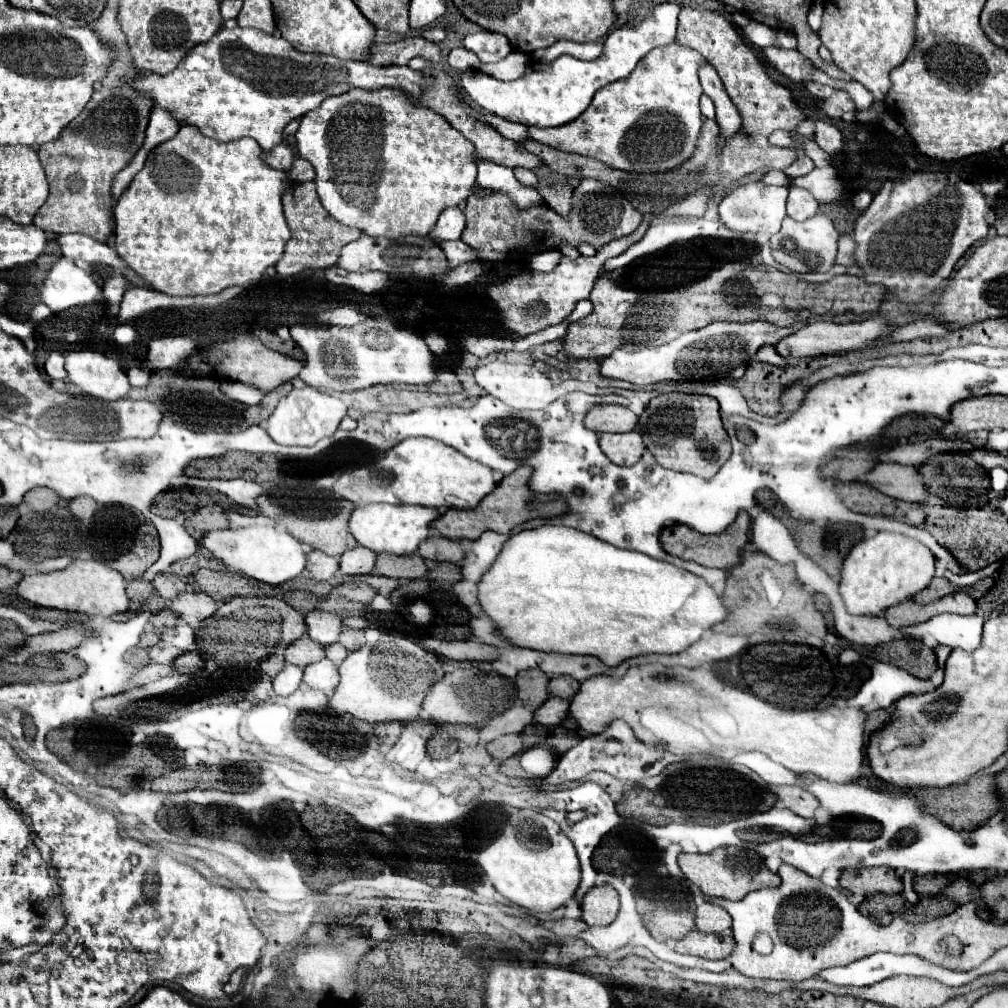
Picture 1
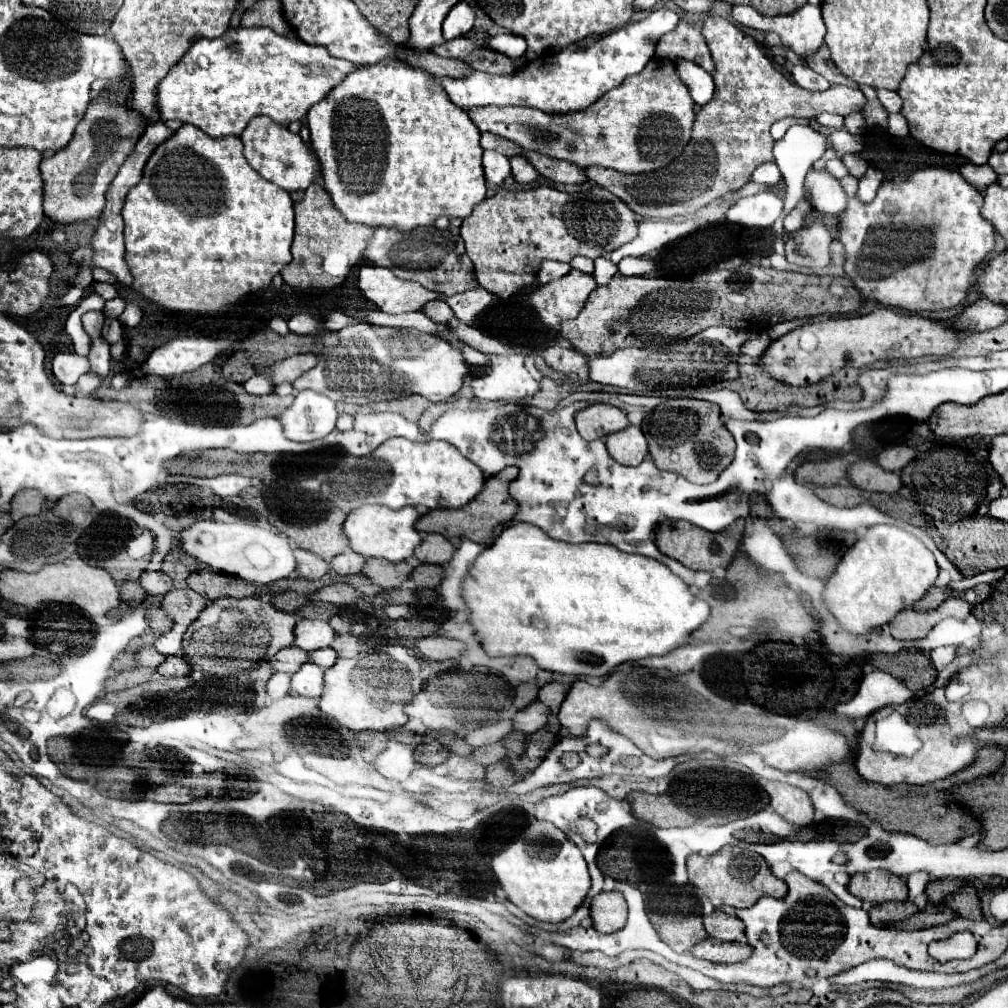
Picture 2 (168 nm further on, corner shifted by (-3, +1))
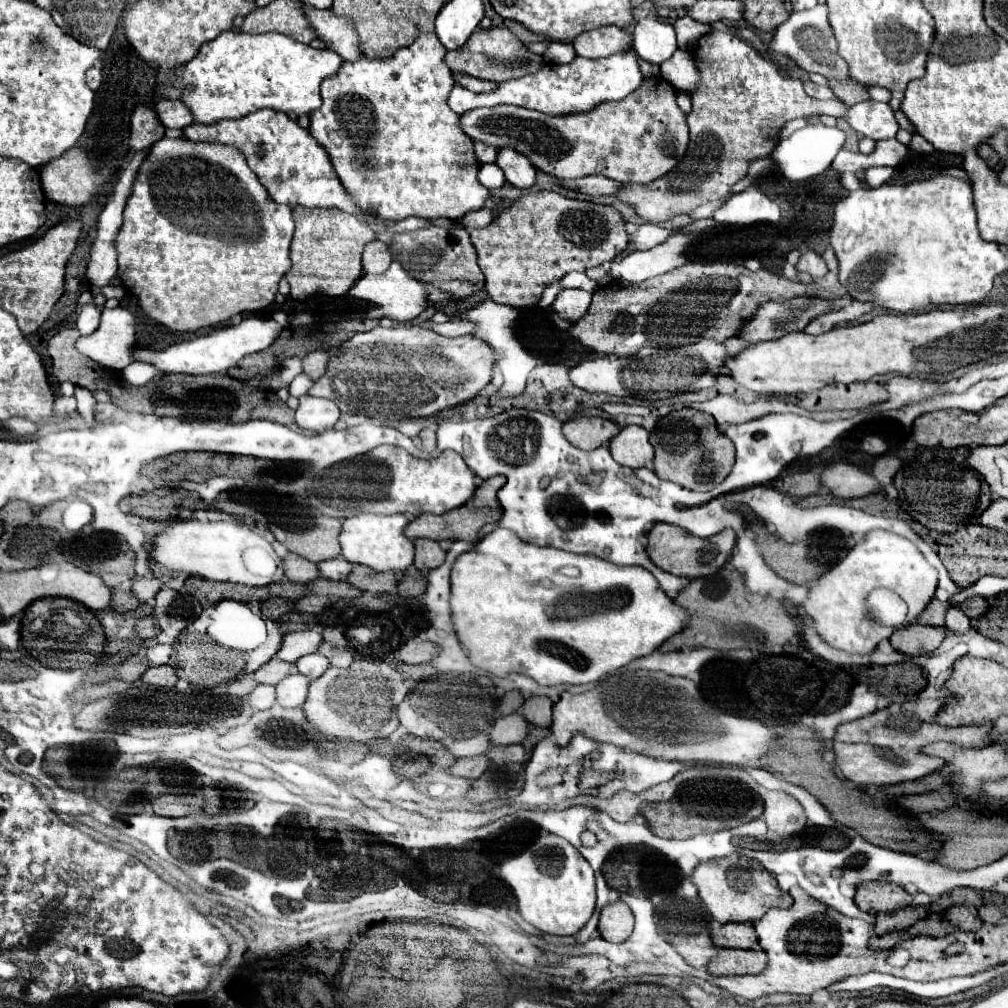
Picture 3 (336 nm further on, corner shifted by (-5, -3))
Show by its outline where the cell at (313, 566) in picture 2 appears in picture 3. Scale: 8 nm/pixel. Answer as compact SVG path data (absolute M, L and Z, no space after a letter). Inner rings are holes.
M289 553L283 559L283 567L285 567L285 575L293 581L293 583L311 583L315 579L319 579L319 567L307 559L303 559L297 553Z

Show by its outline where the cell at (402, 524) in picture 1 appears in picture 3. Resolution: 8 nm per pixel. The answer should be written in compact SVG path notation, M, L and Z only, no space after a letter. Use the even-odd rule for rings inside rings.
M359 513L343 523L343 531L339 535L341 555L351 563L367 565L375 571L405 571L413 563L413 541L403 533L409 519L405 515L375 515L375 513Z

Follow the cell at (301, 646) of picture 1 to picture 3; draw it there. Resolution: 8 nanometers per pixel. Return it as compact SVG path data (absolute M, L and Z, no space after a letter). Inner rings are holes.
M271 659L269 663L265 663L259 671L253 673L253 677L259 681L259 683L265 683L265 685L277 685L281 683L287 675L291 675L295 669L293 663L287 663L287 661L281 661L281 659Z

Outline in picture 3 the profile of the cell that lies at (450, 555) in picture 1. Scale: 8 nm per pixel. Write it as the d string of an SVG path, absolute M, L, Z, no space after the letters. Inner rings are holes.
M415 539L415 567L421 571L441 567L445 561L445 551L433 539Z

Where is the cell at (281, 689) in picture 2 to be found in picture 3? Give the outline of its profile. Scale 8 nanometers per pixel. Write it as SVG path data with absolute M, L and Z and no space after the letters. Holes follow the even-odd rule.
M259 685L253 693L247 695L247 701L255 709L269 709L275 703L275 687L273 685Z

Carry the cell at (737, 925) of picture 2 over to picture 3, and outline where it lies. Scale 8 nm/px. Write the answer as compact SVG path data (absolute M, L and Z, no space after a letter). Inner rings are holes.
M751 923L713 925L711 939L717 947L733 947L733 949L755 949L757 947L757 935Z

